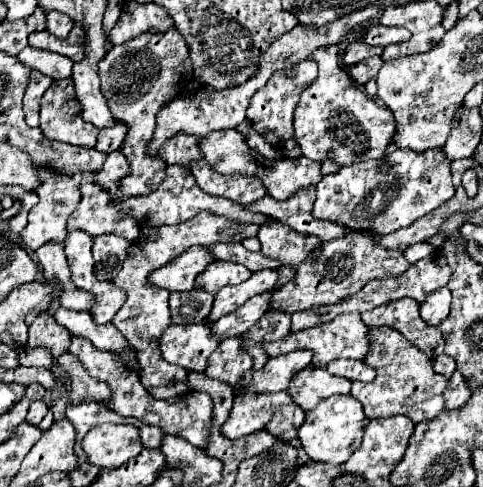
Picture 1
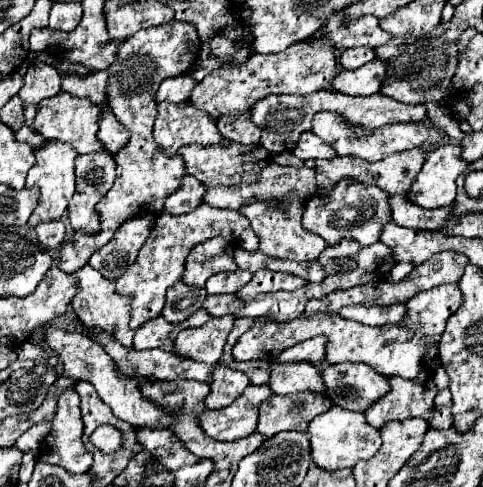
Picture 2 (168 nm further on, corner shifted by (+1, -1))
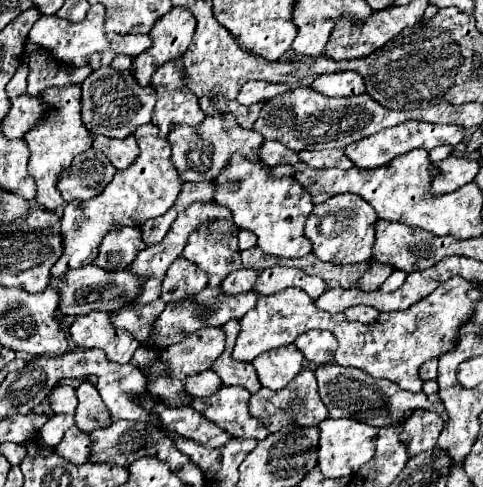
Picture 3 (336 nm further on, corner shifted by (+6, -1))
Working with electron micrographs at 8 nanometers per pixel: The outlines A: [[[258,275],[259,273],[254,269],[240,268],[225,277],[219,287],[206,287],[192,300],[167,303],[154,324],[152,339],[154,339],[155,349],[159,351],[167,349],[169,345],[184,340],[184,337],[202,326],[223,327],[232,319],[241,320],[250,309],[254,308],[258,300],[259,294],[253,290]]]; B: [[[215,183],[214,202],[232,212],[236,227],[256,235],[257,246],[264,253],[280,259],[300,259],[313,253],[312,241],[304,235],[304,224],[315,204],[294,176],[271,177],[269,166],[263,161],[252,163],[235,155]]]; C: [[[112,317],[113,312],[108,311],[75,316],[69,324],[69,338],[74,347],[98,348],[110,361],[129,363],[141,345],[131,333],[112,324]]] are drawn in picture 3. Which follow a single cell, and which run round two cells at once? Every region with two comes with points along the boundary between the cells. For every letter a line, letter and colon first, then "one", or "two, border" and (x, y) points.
A: two, border (219, 287), (226, 294), (237, 294), (252, 290)
B: one
C: one

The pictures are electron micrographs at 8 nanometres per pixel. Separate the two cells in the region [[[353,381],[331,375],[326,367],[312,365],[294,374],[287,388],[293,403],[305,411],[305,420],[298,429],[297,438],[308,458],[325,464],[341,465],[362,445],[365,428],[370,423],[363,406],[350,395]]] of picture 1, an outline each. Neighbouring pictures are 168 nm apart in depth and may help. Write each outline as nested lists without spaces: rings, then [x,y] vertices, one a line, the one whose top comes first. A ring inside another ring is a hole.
[[[308,365],[294,374],[287,392],[293,398],[293,403],[307,411],[329,396],[350,395],[352,384],[353,381],[331,375],[326,367]]]
[[[333,395],[321,400],[312,410],[305,411],[305,420],[298,429],[297,438],[310,460],[343,466],[362,445],[368,423],[370,420],[356,398],[351,395]]]

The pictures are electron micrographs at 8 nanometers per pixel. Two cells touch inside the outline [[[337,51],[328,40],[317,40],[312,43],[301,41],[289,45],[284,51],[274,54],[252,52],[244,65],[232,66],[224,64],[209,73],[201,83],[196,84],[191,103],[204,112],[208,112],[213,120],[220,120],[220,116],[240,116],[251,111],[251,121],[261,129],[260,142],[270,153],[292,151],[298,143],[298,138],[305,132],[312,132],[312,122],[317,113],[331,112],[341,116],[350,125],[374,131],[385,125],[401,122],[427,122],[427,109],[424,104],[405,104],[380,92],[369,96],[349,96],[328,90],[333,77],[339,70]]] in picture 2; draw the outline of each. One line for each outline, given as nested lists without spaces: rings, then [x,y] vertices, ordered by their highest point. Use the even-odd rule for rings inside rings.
[[[317,40],[312,43],[301,41],[289,45],[284,51],[274,54],[261,54],[252,52],[249,60],[244,65],[232,66],[224,64],[218,69],[209,73],[203,78],[201,83],[196,84],[196,88],[192,94],[191,103],[204,112],[208,112],[213,120],[220,120],[220,116],[240,116],[251,110],[256,101],[260,101],[269,95],[289,94],[294,96],[305,96],[308,93],[314,93],[321,89],[328,90],[333,77],[337,75],[339,70],[337,51],[328,40]]]
[[[321,89],[314,93],[301,96],[294,94],[269,95],[256,101],[250,110],[251,121],[261,129],[260,142],[270,153],[292,151],[298,143],[298,138],[305,132],[312,132],[312,122],[317,113],[331,112],[341,116],[350,125],[374,131],[385,125],[401,122],[427,122],[427,109],[424,104],[405,104],[380,92],[369,96],[349,96]]]

